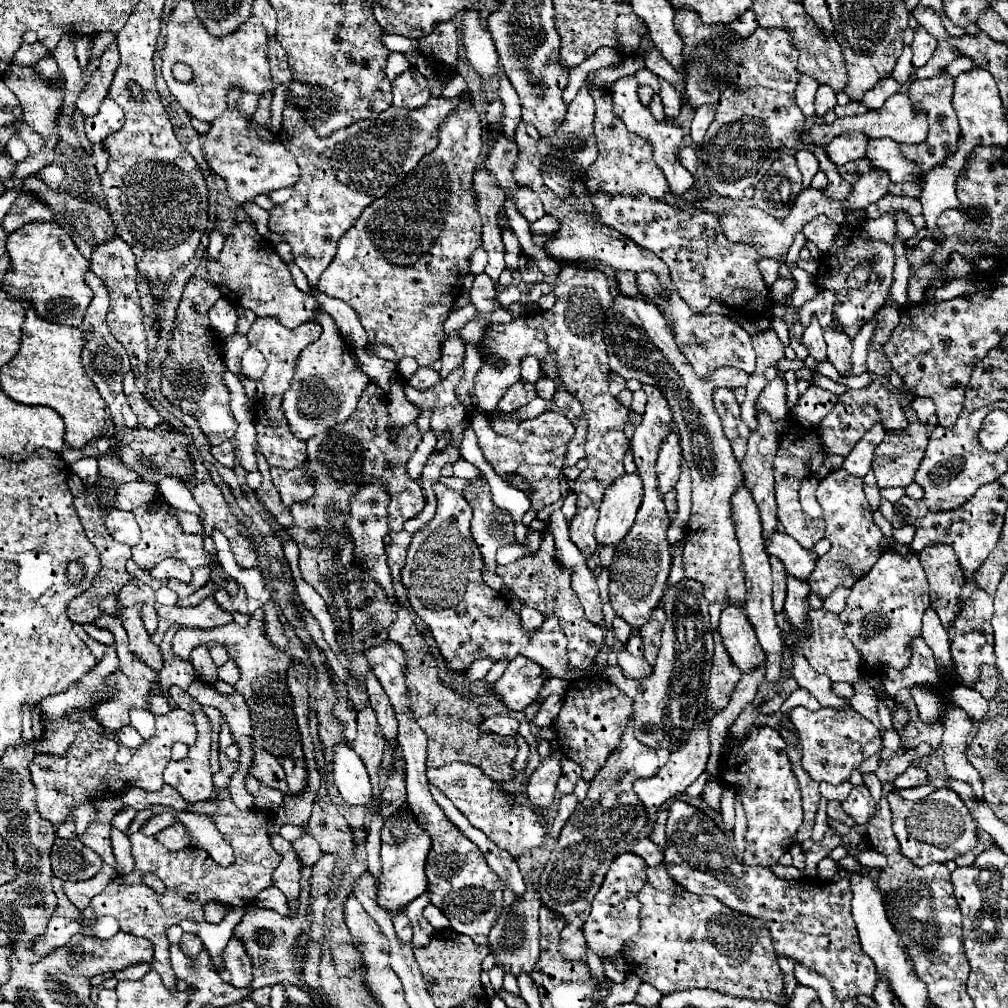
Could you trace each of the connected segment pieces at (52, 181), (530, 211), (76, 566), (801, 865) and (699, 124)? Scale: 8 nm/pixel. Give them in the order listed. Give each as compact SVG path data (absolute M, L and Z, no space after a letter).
M52 163L52 165L44 167L44 169L42 169L42 171L38 171L36 175L38 175L42 181L46 181L52 189L60 189L65 178L64 169L62 169L60 165L56 165L56 163Z
M522 187L520 193L516 195L516 209L518 213L528 221L538 221L542 215L544 215L544 209L542 209L542 203L540 199L536 197L536 193L528 187Z
M74 561L68 565L68 581L72 585L78 585L84 579L84 565L80 561Z
M795 843L788 852L791 854L793 858L793 866L796 867L804 874L805 871L805 856L804 852L799 843Z
M706 105L706 107L700 107L696 109L696 115L692 119L692 131L690 131L690 137L694 141L694 145L700 145L702 139L704 139L704 133L708 129L708 125L712 123L714 119L714 109L712 105Z

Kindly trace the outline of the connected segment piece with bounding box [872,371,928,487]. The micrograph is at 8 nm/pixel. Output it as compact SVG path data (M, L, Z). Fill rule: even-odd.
M892 371L888 381L900 393L900 401L902 401L902 409L904 409L906 419L908 419L908 427L886 433L882 443L876 447L874 461L872 461L872 471L876 475L878 487L908 487L914 481L914 475L916 475L916 469L920 467L920 461L924 459L924 451L926 451L926 445L928 445L928 427L924 423L920 423L916 411L912 409L912 401L914 401L912 397L914 395L904 389L902 377Z

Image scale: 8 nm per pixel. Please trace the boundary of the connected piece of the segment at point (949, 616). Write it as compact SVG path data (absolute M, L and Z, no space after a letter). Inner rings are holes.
M944 543L928 545L918 557L930 583L930 605L938 613L944 629L952 629L960 609L958 599L966 585L960 561L954 557L954 549Z

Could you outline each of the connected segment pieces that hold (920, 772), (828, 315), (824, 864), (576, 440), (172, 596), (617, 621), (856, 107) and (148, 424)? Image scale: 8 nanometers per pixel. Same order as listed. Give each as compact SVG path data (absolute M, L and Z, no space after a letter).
M910 765L902 775L898 775L894 779L896 789L918 787L918 785L928 785L928 771L924 767L918 767L918 765Z
M820 291L812 301L808 301L802 309L800 309L800 321L802 325L806 327L810 317L812 315L818 315L820 319L820 325L822 327L828 327L830 321L834 319L834 299L836 299L836 293L834 291Z
M824 857L820 863L818 863L818 877L824 879L824 881L830 881L834 875L838 873L838 863L830 857Z
M580 417L580 419L572 419L574 427L576 427L576 433L574 437L570 439L570 445L568 445L568 453L566 453L566 467L572 467L576 465L576 461L584 459L584 441L586 441L586 419Z
M167 585L162 586L155 592L156 601L163 605L173 606L176 604L178 597Z
M614 617L614 621L612 621L612 629L614 629L614 635L616 635L616 639L620 639L622 643L626 643L626 639L628 639L628 635L630 635L630 625L622 619L622 617Z
M850 101L846 107L840 107L840 105L836 105L834 107L834 111L836 111L836 115L840 117L840 115L862 115L862 113L866 113L868 111L868 107L866 105L860 105L858 101L854 103L854 101Z
M132 371L124 379L124 393L126 393L134 413L138 415L138 423L142 423L142 427L146 427L146 429L154 429L160 423L160 415L156 413L154 407L150 407L146 403L142 393L136 389L136 377L134 377Z

